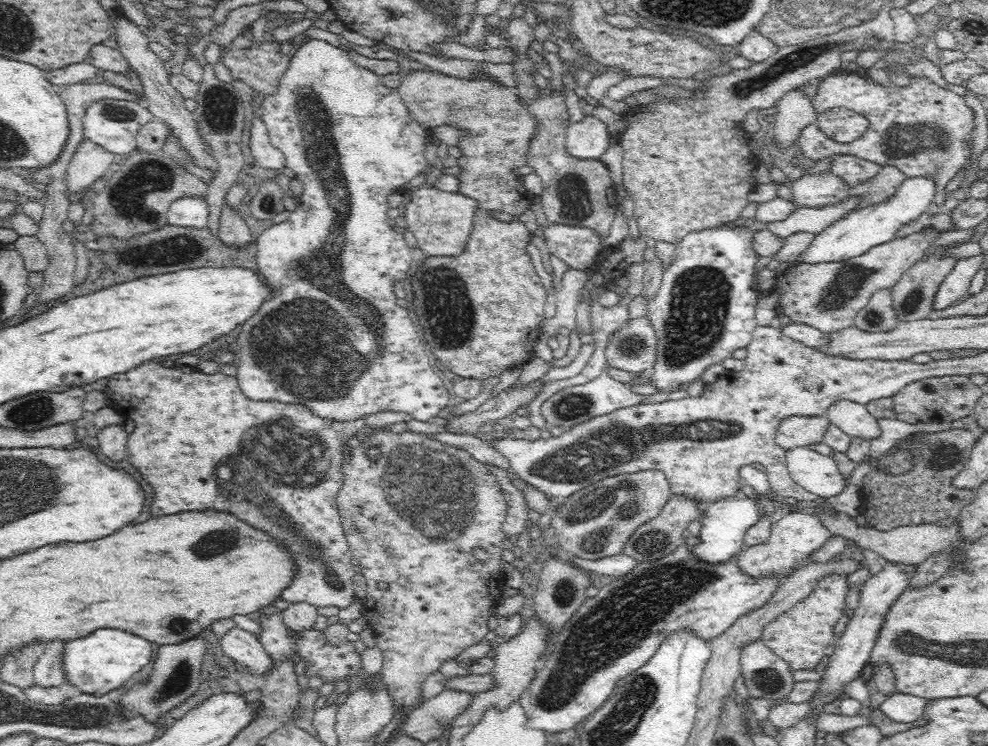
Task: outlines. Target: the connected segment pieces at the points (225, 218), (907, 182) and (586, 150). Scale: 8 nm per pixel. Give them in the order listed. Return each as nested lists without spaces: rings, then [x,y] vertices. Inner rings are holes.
[[[226,202],[222,205],[222,219],[218,222],[218,230],[216,230],[216,239],[222,241],[222,244],[228,247],[236,247],[240,249],[240,246],[244,244],[250,244],[254,241],[254,237],[250,236],[251,232],[248,230],[248,224],[242,222],[240,218],[240,209],[230,208]]]
[[[931,172],[924,176],[906,175],[906,178],[894,188],[894,192],[888,194],[882,202],[856,206],[856,208],[844,212],[832,224],[828,224],[822,232],[813,234],[813,240],[799,259],[801,262],[823,262],[824,260],[846,262],[850,256],[859,256],[876,244],[896,238],[898,229],[926,212],[935,198],[935,188],[936,183]]]
[[[585,115],[580,122],[570,122],[564,134],[564,149],[570,157],[598,159],[612,144],[612,132],[597,117]]]

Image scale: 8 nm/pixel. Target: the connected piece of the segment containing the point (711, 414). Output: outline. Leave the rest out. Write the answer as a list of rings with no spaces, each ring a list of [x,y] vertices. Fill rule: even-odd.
[[[757,325],[752,334],[750,334],[750,342],[745,346],[746,352],[748,352],[748,358],[746,362],[752,362],[752,372],[728,372],[728,376],[724,376],[724,380],[720,380],[718,384],[708,384],[704,388],[704,392],[698,396],[698,398],[684,398],[682,400],[666,400],[666,402],[658,403],[645,403],[634,404],[634,406],[624,406],[624,408],[616,408],[608,414],[600,414],[600,416],[594,416],[582,424],[576,424],[570,428],[568,432],[562,434],[559,437],[551,437],[548,439],[541,438],[539,440],[531,441],[517,434],[514,437],[507,437],[504,439],[497,439],[495,447],[511,462],[512,471],[518,478],[522,479],[525,484],[530,480],[532,486],[536,488],[541,494],[545,495],[547,500],[556,500],[559,504],[566,498],[572,497],[575,494],[585,490],[585,488],[593,491],[594,484],[598,484],[599,481],[605,478],[617,477],[621,474],[635,474],[638,470],[660,470],[664,472],[664,476],[668,478],[670,482],[670,490],[674,495],[686,496],[689,500],[696,500],[699,503],[706,503],[707,501],[716,501],[722,499],[724,496],[731,496],[737,490],[737,484],[740,481],[739,468],[751,464],[757,466],[762,472],[768,476],[768,482],[772,487],[772,490],[776,495],[781,498],[787,499],[789,497],[800,501],[811,502],[819,500],[817,495],[808,492],[802,488],[802,486],[796,485],[786,469],[786,459],[784,459],[784,449],[776,444],[774,441],[774,432],[780,424],[782,418],[786,416],[798,415],[798,416],[818,416],[818,414],[825,414],[826,410],[830,408],[831,404],[836,401],[852,401],[858,404],[866,405],[872,400],[879,398],[890,397],[896,394],[902,386],[918,380],[920,375],[920,365],[906,360],[874,360],[873,358],[851,358],[850,356],[838,356],[837,354],[828,353],[824,351],[824,348],[812,348],[806,346],[789,336],[786,336],[781,330],[770,326]]]

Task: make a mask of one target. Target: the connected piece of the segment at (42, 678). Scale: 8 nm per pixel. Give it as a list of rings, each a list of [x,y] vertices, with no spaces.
[[[62,641],[47,642],[44,652],[38,656],[38,660],[32,666],[32,675],[34,675],[34,684],[45,688],[62,685],[64,675],[60,667],[60,650],[62,650]]]

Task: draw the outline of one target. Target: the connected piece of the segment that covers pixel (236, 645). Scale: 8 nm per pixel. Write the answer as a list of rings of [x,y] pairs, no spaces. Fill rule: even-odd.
[[[224,624],[221,627],[220,648],[224,650],[226,656],[234,658],[239,664],[242,664],[247,671],[256,677],[265,678],[268,674],[274,670],[266,651],[262,649],[262,646],[258,643],[258,640],[242,630],[242,628],[236,626],[229,626]]]

